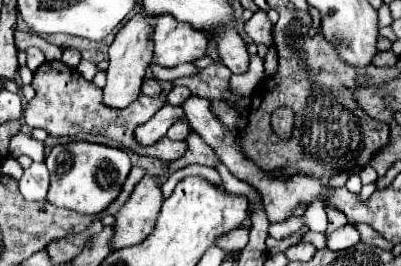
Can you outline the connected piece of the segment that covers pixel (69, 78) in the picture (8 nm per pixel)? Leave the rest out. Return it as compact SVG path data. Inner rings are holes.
M46 61L34 73L32 87L36 89L36 95L34 95L34 99L28 101L28 105L24 109L24 121L30 127L42 127L54 137L94 131L94 133L102 133L102 135L108 135L108 137L120 141L126 149L132 149L136 153L146 153L146 155L166 159L166 161L180 159L186 153L186 141L172 141L168 137L160 139L158 143L154 143L150 147L138 147L138 143L134 143L134 127L138 127L140 123L146 123L158 109L164 107L166 93L160 93L154 97L140 95L126 109L104 107L102 89L98 89L92 81L86 81L76 69L66 67L62 61Z

